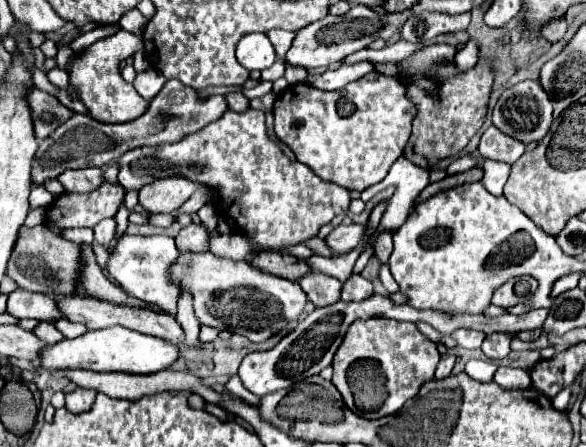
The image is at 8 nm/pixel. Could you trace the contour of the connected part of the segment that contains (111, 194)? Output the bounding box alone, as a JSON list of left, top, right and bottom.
[44,182,124,236]

